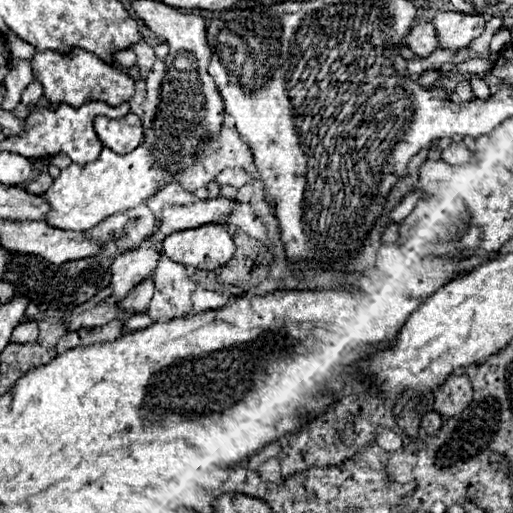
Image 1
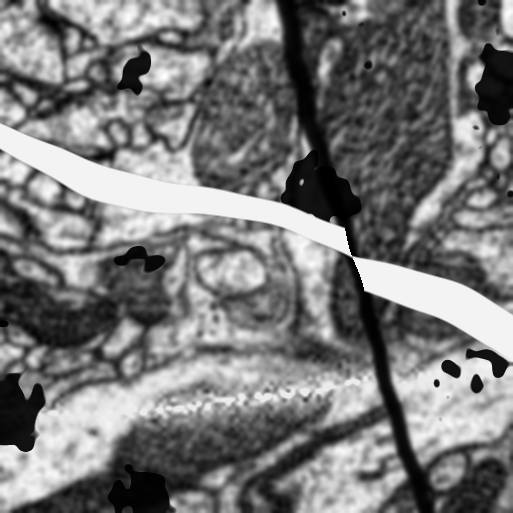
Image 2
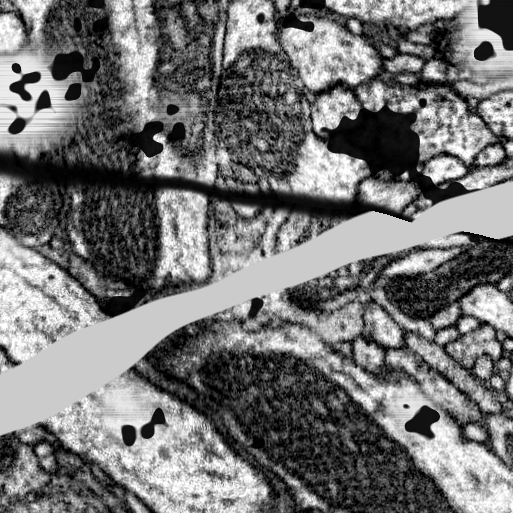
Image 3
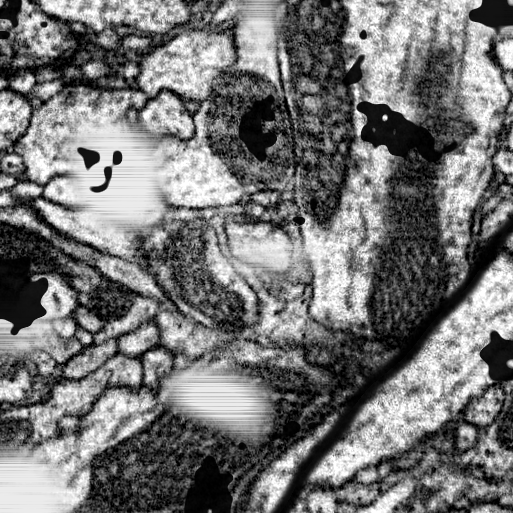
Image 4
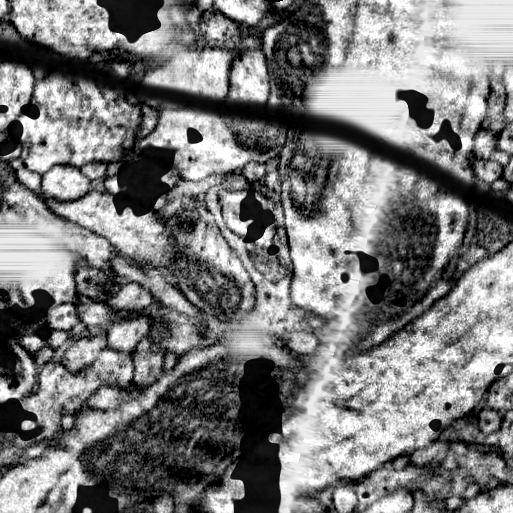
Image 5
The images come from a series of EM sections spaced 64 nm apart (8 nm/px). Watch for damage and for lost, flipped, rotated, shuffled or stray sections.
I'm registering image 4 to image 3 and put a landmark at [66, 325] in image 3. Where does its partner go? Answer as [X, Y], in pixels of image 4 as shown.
[422, 359]

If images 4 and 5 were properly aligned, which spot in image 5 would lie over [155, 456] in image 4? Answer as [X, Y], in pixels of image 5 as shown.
[143, 445]

